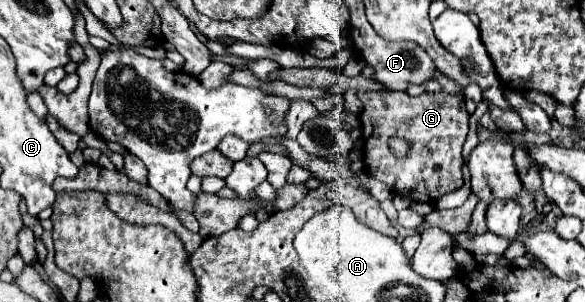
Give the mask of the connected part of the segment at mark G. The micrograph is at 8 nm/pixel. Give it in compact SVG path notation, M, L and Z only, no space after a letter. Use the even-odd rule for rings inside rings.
M358 91L358 97L364 105L360 115L364 135L362 153L370 175L390 185L396 193L426 203L436 203L442 195L464 185L462 145L468 135L470 114L463 95L424 92L410 96L402 91ZM394 135L410 143L410 151L404 159L394 157L390 151L390 137Z

